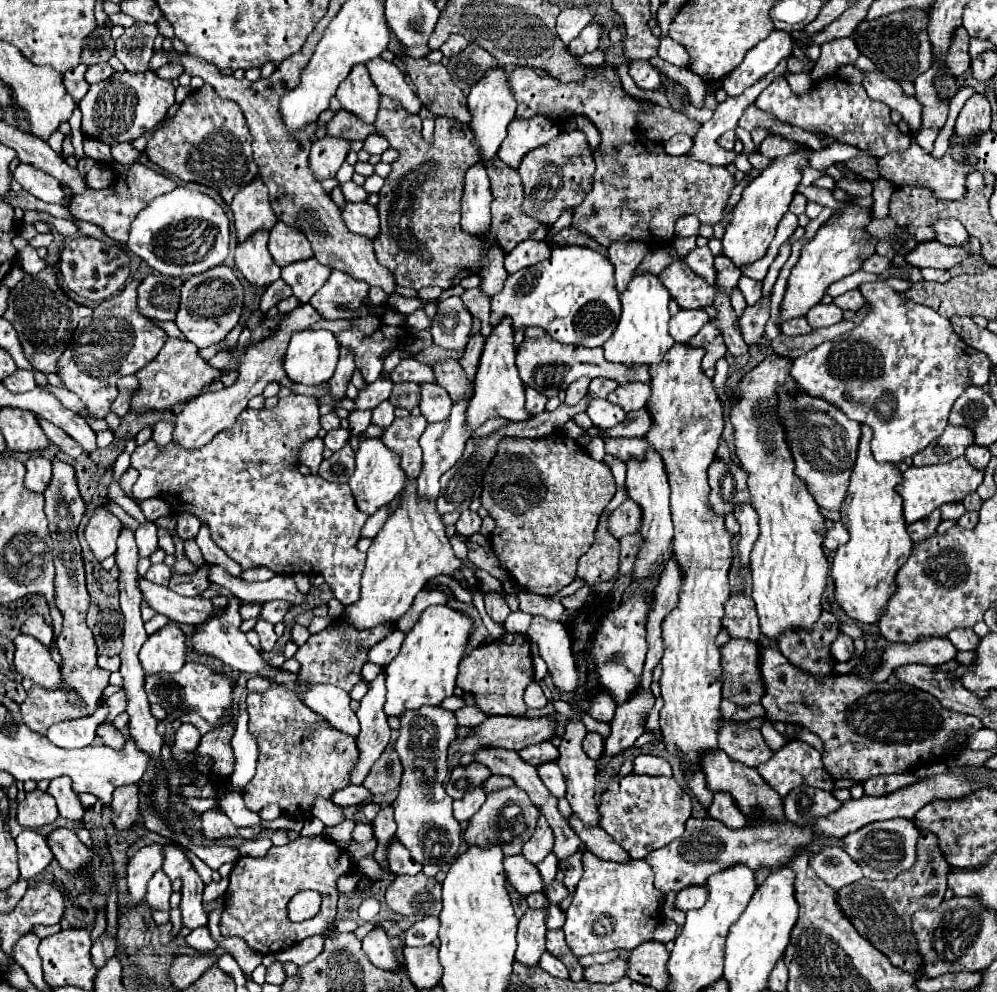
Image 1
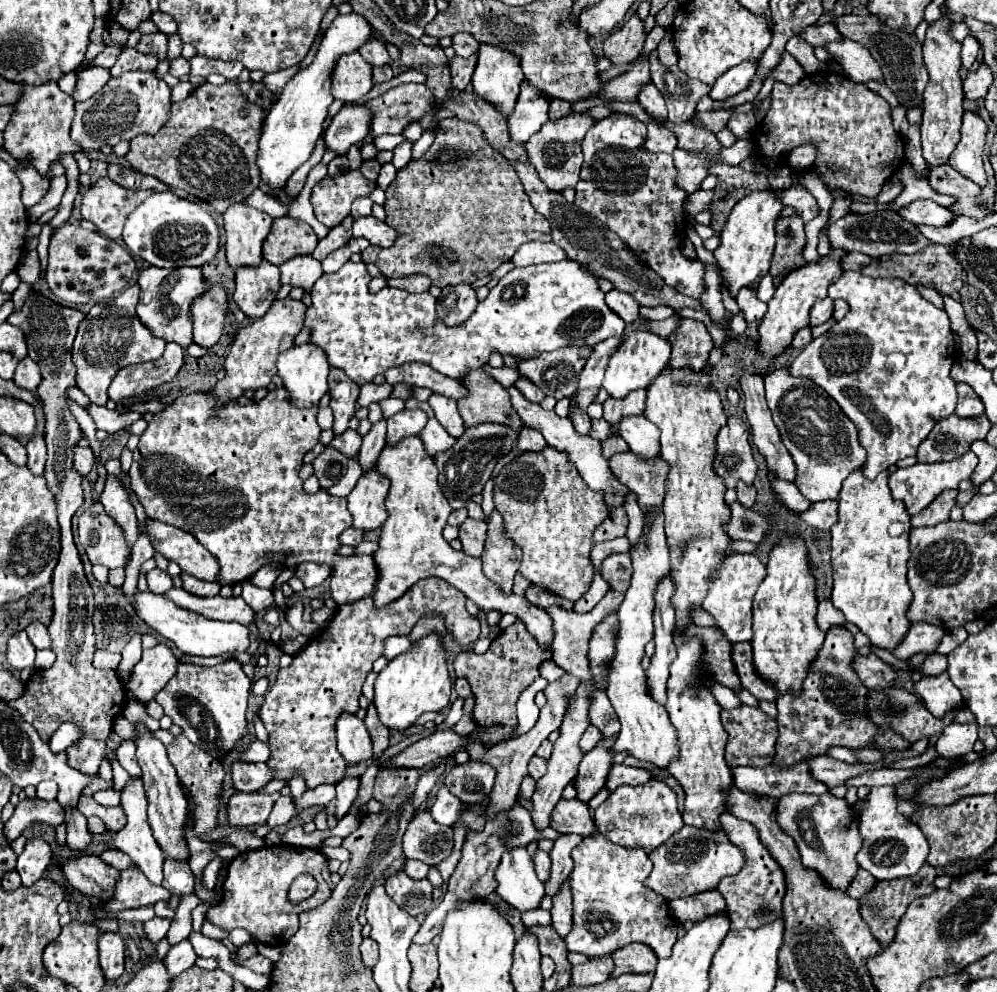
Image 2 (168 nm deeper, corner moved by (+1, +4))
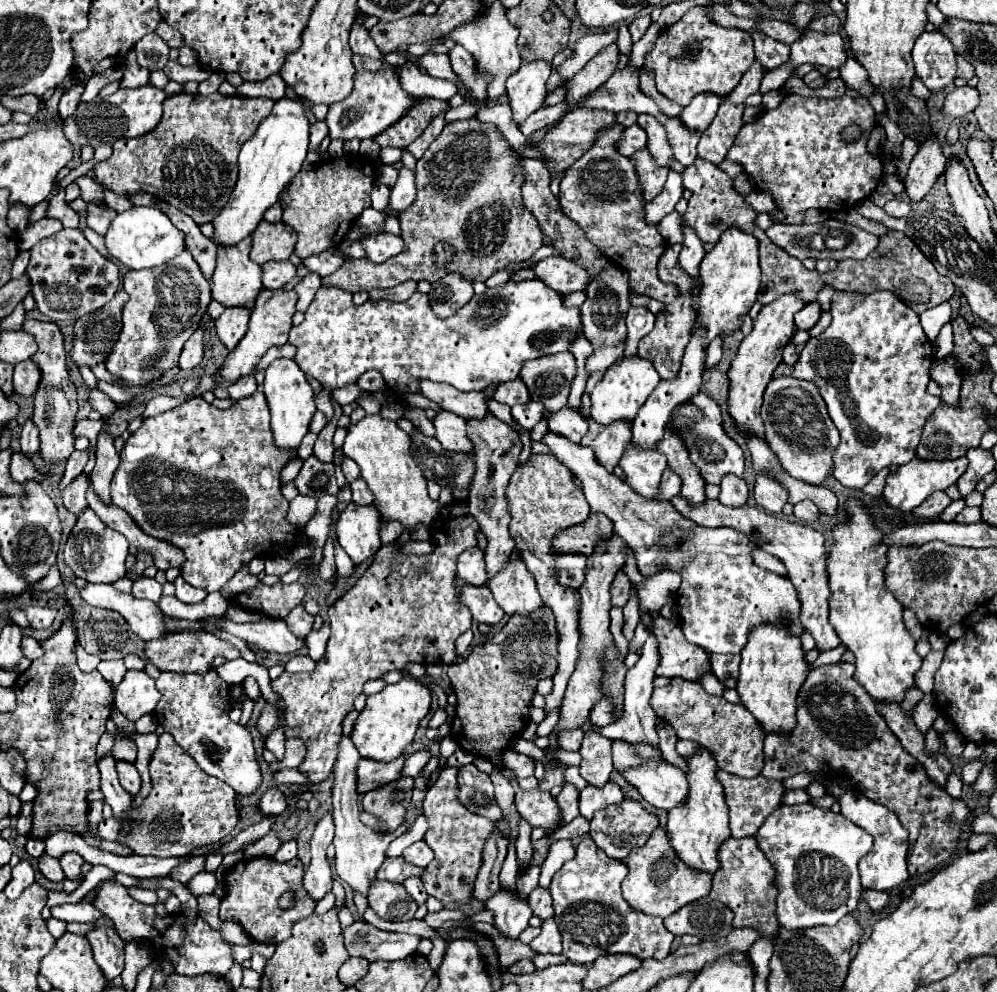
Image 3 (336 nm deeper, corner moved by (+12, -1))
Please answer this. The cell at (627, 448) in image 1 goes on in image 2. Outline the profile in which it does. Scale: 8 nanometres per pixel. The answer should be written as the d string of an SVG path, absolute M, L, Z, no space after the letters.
M626 450L610 458L610 468L616 478L638 496L640 508L662 506L668 464L660 456L646 460L632 450Z

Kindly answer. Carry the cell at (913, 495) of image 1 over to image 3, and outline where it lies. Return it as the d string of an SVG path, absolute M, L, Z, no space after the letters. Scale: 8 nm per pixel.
M959 457L959 459L947 459L947 461L931 461L931 459L911 459L911 463L901 465L897 471L887 475L887 483L883 489L883 497L887 501L887 505L891 505L897 511L913 511L915 507L919 507L931 493L935 491L945 491L949 485L957 483L957 479L965 473L967 467L967 457Z

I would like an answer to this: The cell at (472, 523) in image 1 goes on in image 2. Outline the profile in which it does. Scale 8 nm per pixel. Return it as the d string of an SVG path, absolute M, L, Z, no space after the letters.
M466 518L460 524L460 540L466 554L480 556L484 550L484 540L486 540L486 522Z

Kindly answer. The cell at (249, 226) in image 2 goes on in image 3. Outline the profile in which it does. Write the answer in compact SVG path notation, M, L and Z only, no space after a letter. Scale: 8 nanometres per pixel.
M249 239L237 247L217 251L217 267L213 273L213 299L225 307L255 307L255 297L263 289L261 267L249 259Z

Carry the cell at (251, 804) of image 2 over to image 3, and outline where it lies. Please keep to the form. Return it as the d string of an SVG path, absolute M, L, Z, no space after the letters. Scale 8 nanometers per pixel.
M269 787L267 793L261 797L259 809L265 815L279 815L279 813L283 813L287 809L287 801L285 801L283 791L279 787Z

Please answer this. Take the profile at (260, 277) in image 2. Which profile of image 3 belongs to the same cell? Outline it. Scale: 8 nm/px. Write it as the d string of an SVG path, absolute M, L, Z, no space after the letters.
M229 307L227 311L223 311L223 315L215 321L215 331L217 337L221 339L221 343L233 351L237 347L237 343L245 337L247 331L247 323L249 323L249 311L245 309L237 309L237 307Z

